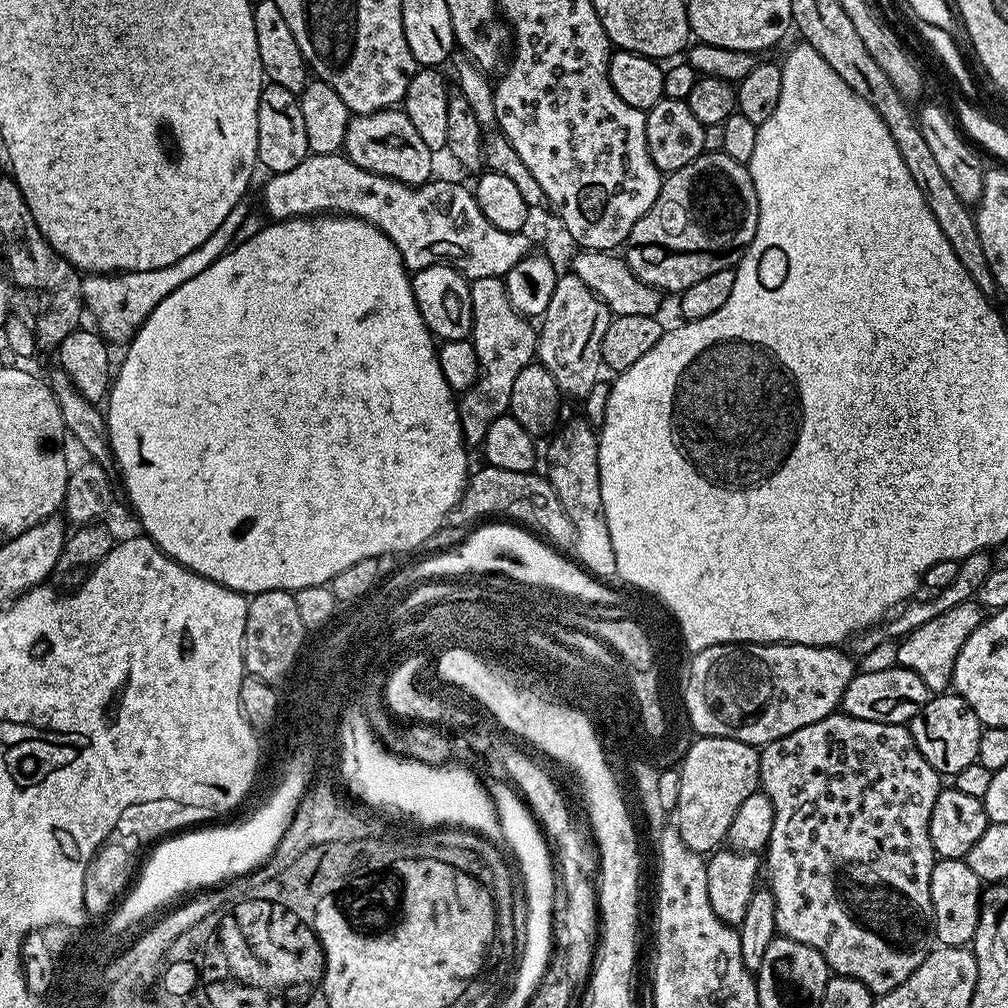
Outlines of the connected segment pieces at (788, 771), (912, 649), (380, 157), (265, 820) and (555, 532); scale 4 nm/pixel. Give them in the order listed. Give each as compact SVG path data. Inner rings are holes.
M833 714L822 718L818 722L810 722L810 726L802 726L794 730L794 734L786 734L774 742L763 745L760 753L760 779L759 787L765 796L770 798L774 806L774 822L770 830L770 838L766 849L766 872L768 868L768 884L774 902L776 903L776 930L777 933L794 942L802 942L806 946L814 946L818 954L828 963L829 969L835 975L849 976L867 986L873 994L883 994L902 986L902 976L908 973L912 966L898 964L898 962L858 962L858 928L856 928L856 884L874 884L888 882L902 888L906 894L910 894L916 902L922 906L932 906L930 898L930 876L934 874L934 866L937 862L937 854L930 842L930 814L934 810L934 802L938 798L942 787L942 776L922 758L918 746L914 742L911 731L903 724L883 724L882 722L866 722L862 718Z
M975 602L950 606L950 610L938 614L938 618L930 618L930 622L918 626L895 645L897 646L895 663L899 667L914 670L914 674L918 674L922 682L926 682L929 693L947 693L952 683L954 662L962 646L966 646L966 638L970 638L970 634L978 627L981 619L982 609Z
M402 110L353 115L348 121L348 129L344 134L342 152L358 166L403 184L413 186L427 184L433 175L433 153L426 146L426 142L422 142L418 130L414 130L410 118Z
M286 764L283 771L284 777L277 782L272 797L249 820L244 820L241 824L224 824L228 822L220 822L215 826L184 830L179 834L173 834L159 841L149 851L134 883L124 893L119 903L108 913L106 918L112 922L112 932L117 932L120 937L123 937L139 920L154 915L159 908L165 907L164 909L167 909L169 907L167 904L171 900L176 900L179 896L184 895L184 897L187 897L189 894L196 894L201 890L214 889L225 882L235 881L248 872L254 872L261 865L264 865L272 857L272 851L278 846L282 834L286 834L286 830L298 810L304 793L309 791L304 787L304 776L308 776L308 772L304 772L304 764Z
M491 466L483 467L477 472L475 469L469 475L464 493L450 510L447 518L449 525L464 528L467 524L472 526L485 518L503 518L505 521L515 522L525 529L535 530L541 537L546 538L547 543L556 550L573 547L572 523L568 515L564 513L562 502L554 490L554 486L548 481L547 475L536 476L535 471L518 472ZM483 516L488 517L483 518Z

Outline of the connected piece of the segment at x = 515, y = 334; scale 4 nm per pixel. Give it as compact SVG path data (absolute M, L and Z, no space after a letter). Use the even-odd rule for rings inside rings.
M499 276L478 278L469 283L470 310L472 311L472 335L470 337L480 363L480 377L475 385L459 397L460 429L465 445L483 445L486 430L494 426L498 417L505 415L510 406L510 390L514 390L514 378L536 355L537 329L527 316L514 310Z

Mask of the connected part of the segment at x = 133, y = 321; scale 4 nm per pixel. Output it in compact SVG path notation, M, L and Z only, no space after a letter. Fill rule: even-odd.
M241 202L238 206L234 206L234 210L230 210L226 222L222 222L222 226L218 226L218 230L214 230L214 234L210 234L210 238L206 242L202 242L202 246L190 250L190 254L186 254L186 258L178 258L178 262L174 262L170 266L162 266L158 270L149 272L85 275L80 282L80 294L87 311L89 308L96 315L97 325L95 324L95 327L105 341L111 342L113 345L115 345L114 343L121 344L121 346L127 345L142 326L142 322L152 313L154 306L158 306L158 302L162 302L162 298L166 298L166 294L174 294L174 290L178 290L178 286L182 286L182 282L190 282L190 278L202 274L202 270L209 268L233 247L234 241L237 239L236 231L243 226L247 216L247 203Z

